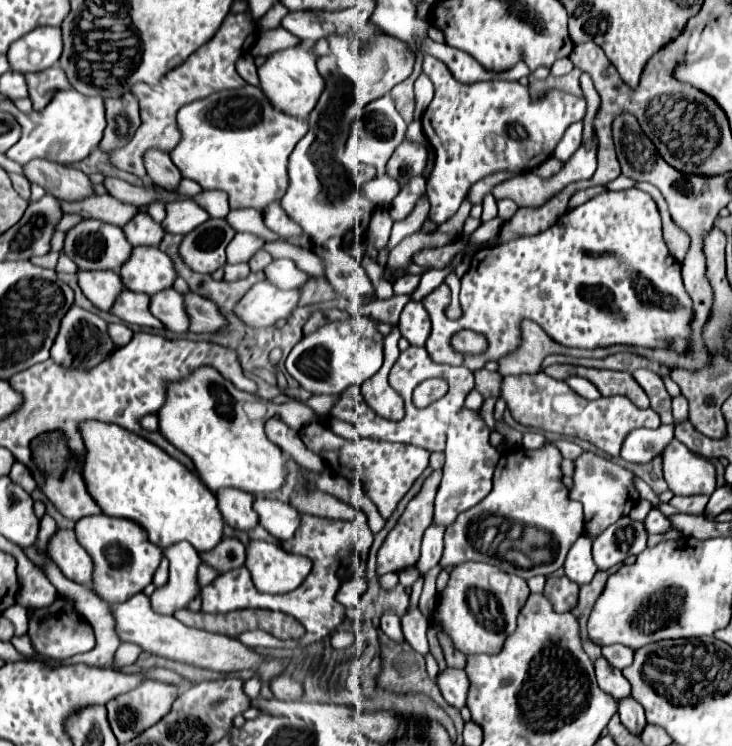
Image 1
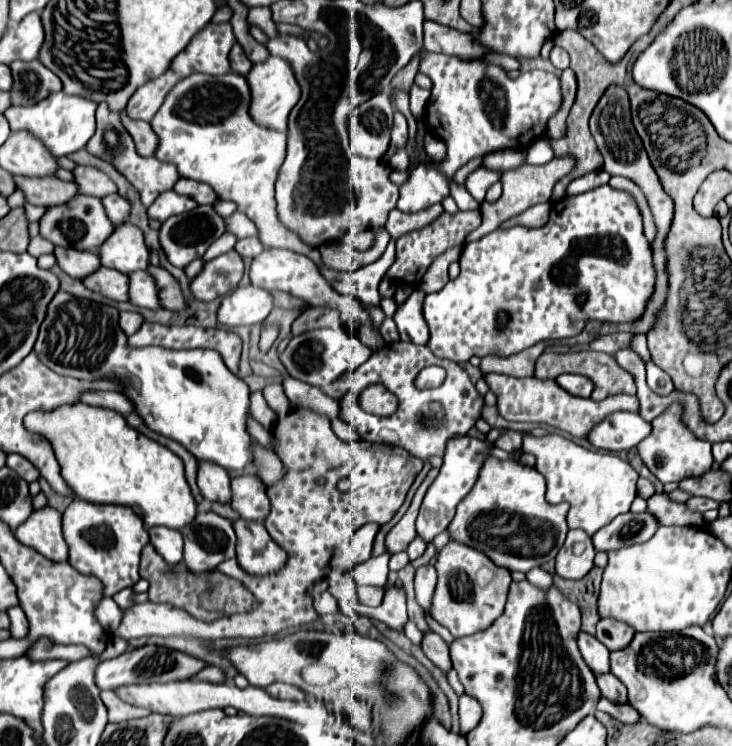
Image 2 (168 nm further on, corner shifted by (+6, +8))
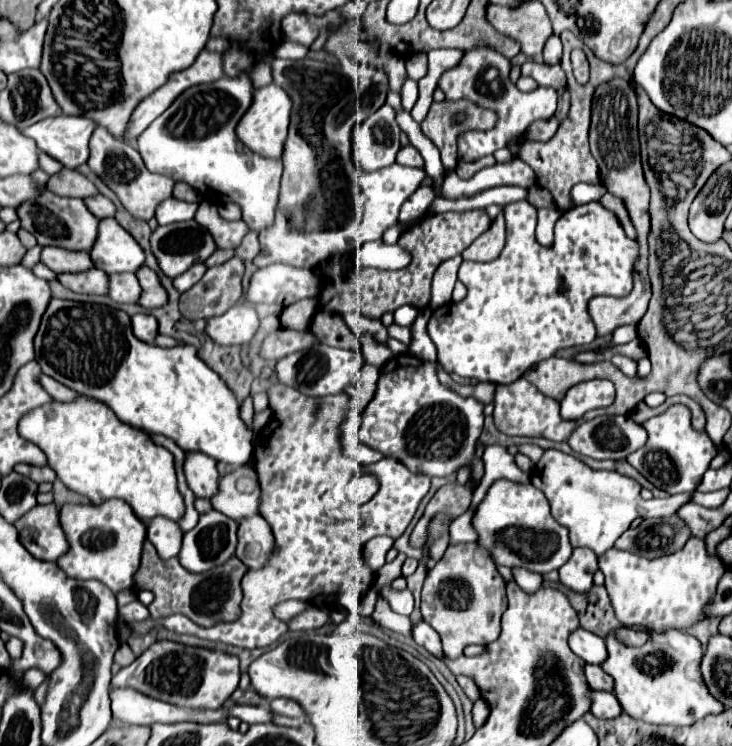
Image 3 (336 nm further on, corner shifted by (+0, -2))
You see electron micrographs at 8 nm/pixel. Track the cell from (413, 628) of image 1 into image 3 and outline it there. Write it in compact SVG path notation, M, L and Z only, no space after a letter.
M385 586L385 588L379 590L379 594L383 598L387 598L393 612L405 614L405 616L409 616L413 612L413 594L407 588L405 590L395 590L391 586Z

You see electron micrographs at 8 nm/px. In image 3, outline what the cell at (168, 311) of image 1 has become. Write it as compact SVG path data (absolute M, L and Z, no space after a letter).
M121 272L121 274L111 274L109 276L109 292L107 296L115 302L129 302L135 304L139 298L139 282L135 280L135 274L131 272Z

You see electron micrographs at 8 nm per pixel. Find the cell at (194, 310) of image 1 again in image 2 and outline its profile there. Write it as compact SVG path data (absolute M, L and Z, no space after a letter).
M149 266L147 272L151 272L151 274L157 278L159 298L161 298L163 308L173 310L173 312L181 312L181 310L187 308L187 302L185 302L185 298L183 298L183 292L181 292L179 282L177 282L165 268Z

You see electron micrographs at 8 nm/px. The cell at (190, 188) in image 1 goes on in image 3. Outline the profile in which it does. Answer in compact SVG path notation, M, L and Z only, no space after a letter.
M97 126L91 142L89 142L89 160L87 160L89 168L117 194L117 198L121 200L123 208L139 220L151 220L155 216L155 208L159 202L163 202L165 198L171 196L173 190L173 180L163 176L163 174L153 174L145 168L139 152L127 144L125 140L119 140L115 136L111 136L105 128Z

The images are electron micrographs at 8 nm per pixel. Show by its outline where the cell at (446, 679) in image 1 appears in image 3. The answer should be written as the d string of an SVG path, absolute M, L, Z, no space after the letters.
M425 620L413 624L413 630L411 630L411 632L413 632L413 640L415 640L419 646L427 648L433 656L441 658L443 650L441 650L441 644L439 644L439 634L437 634Z

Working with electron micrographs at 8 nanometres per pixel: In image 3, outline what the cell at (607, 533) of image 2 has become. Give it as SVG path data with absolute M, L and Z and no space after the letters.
M677 516L643 520L639 528L629 528L619 536L615 548L645 558L659 558L677 552L691 538L689 526Z

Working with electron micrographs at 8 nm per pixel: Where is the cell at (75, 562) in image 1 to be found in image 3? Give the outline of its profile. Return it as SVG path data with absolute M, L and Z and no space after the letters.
M37 504L27 516L15 522L21 544L39 560L57 560L67 552L67 540L59 526L59 512L55 504Z

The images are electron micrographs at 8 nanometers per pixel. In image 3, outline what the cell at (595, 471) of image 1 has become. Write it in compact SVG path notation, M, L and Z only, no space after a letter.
M545 450L539 466L531 472L531 484L539 488L551 504L555 520L569 530L571 546L587 546L597 556L607 552L615 540L631 526L635 518L663 518L675 514L683 504L691 502L693 492L667 496L663 500L653 498L651 502L639 496L641 486L627 476L613 470L591 470L581 460L559 450Z

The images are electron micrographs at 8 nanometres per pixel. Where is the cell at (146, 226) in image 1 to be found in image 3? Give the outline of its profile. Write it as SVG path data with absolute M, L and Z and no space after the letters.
M97 194L97 196L89 196L83 200L85 206L89 208L89 212L97 218L113 218L115 214L115 206L109 198L105 198L103 194Z

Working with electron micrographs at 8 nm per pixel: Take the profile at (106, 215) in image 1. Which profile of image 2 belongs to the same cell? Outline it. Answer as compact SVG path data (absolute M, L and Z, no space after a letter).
M15 176L17 188L25 192L27 204L35 206L61 206L79 194L75 182L63 182L59 178L21 178Z

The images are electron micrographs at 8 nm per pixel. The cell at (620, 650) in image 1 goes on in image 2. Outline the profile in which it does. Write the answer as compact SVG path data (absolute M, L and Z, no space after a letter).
M601 618L599 624L597 624L597 640L609 650L609 652L615 652L615 650L623 650L625 646L629 646L629 642L633 640L633 628L631 626L625 626L623 622L617 622L613 618Z

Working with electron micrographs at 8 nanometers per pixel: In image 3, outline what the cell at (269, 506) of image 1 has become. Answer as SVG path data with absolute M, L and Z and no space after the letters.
M239 466L237 470L219 478L219 490L209 498L211 506L233 520L257 514L259 508L259 482L251 466Z

